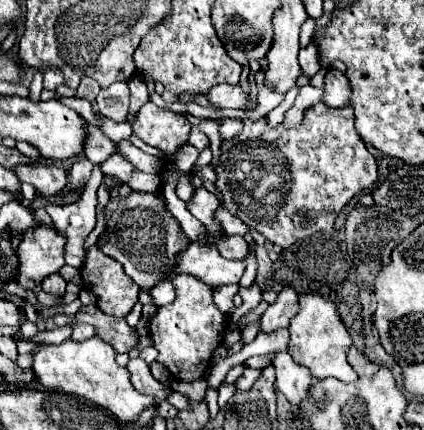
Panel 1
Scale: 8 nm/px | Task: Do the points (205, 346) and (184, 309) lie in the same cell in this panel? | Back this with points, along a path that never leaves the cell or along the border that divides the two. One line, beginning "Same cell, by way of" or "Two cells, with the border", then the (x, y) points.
Same cell, by way of (200, 325)

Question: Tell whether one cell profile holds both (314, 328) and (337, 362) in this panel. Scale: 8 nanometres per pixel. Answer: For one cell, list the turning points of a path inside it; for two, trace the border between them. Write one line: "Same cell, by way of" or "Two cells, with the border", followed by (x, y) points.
Same cell, by way of (320, 349)

